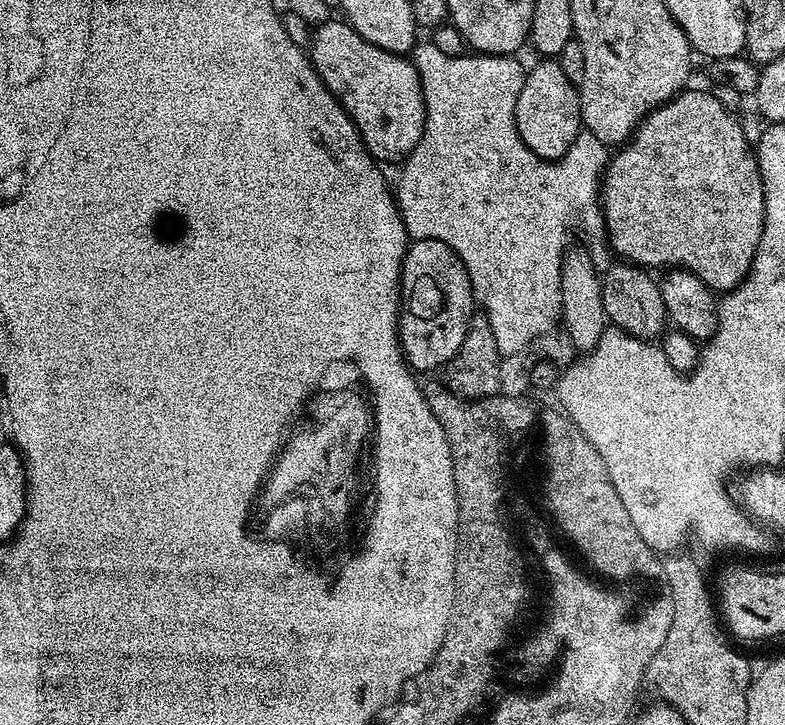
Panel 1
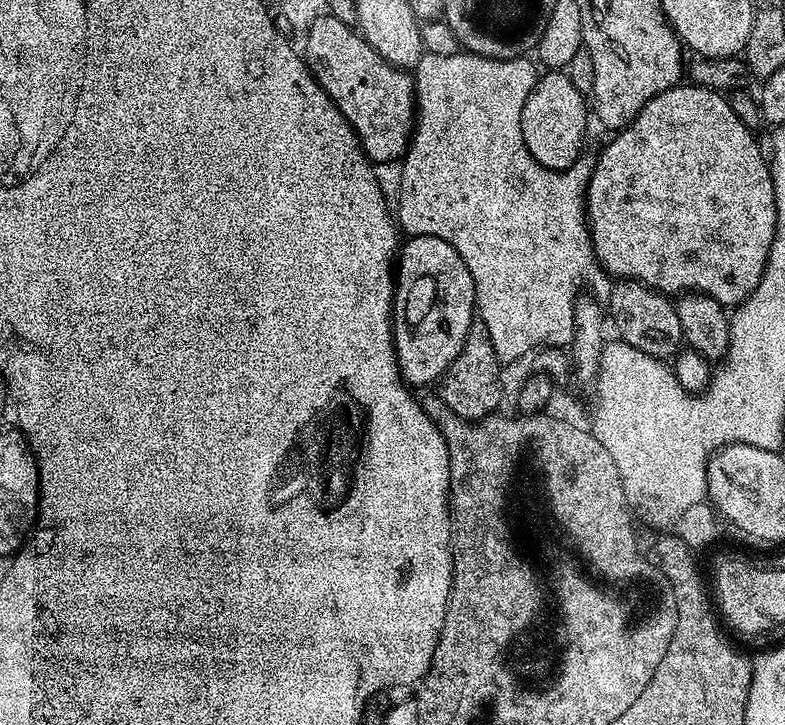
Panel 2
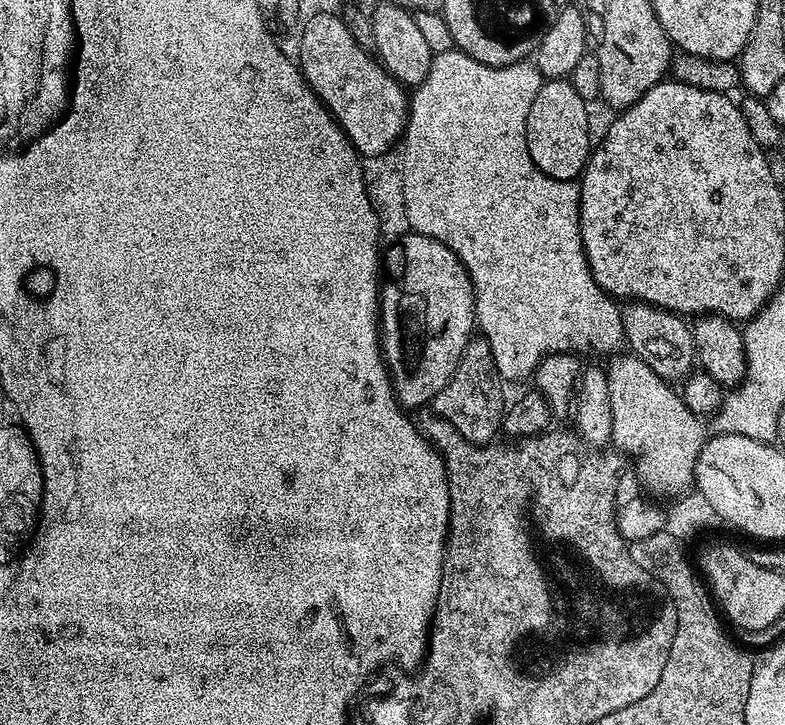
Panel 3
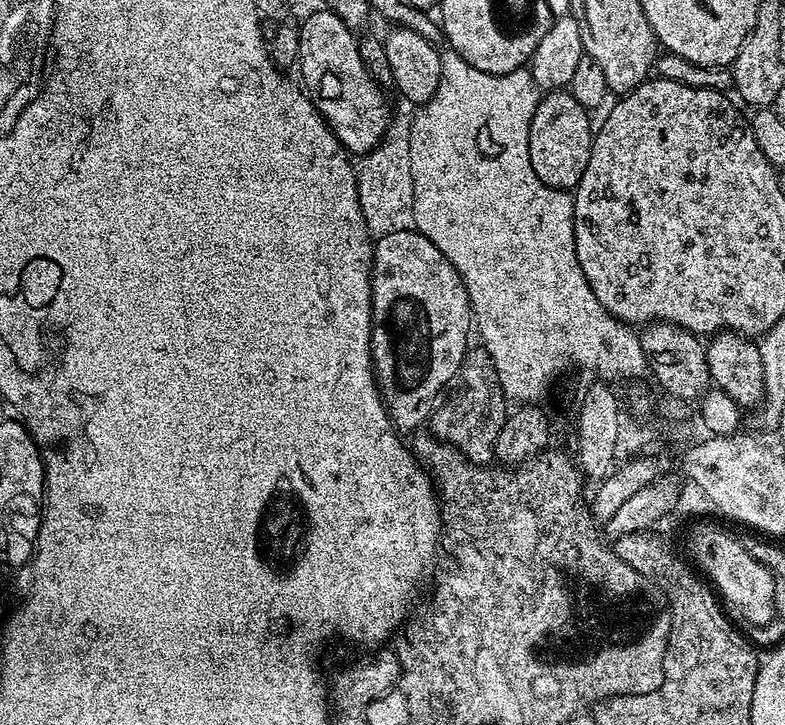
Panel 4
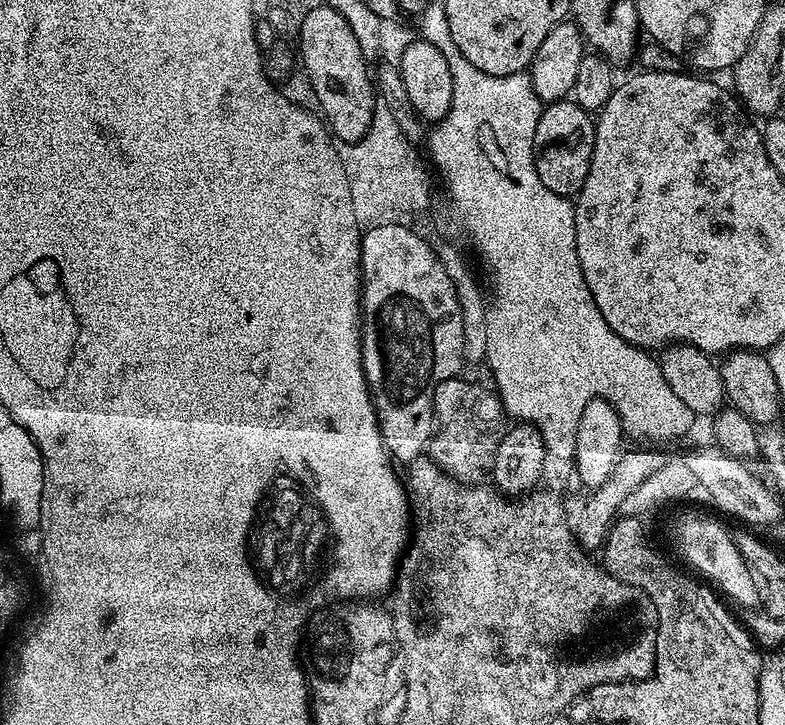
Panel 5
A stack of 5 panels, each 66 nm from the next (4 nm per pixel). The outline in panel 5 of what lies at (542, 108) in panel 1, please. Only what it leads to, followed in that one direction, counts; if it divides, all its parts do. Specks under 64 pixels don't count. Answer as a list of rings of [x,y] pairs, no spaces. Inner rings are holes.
[[[571,98],[555,100],[541,111],[538,118],[538,126],[534,130],[534,155],[536,155],[536,169],[538,178],[546,190],[554,190],[559,196],[575,197],[579,192],[582,182],[586,182],[586,174],[590,170],[592,151],[594,150],[594,138],[596,137],[596,125],[593,117],[585,108],[579,108],[576,101]]]

